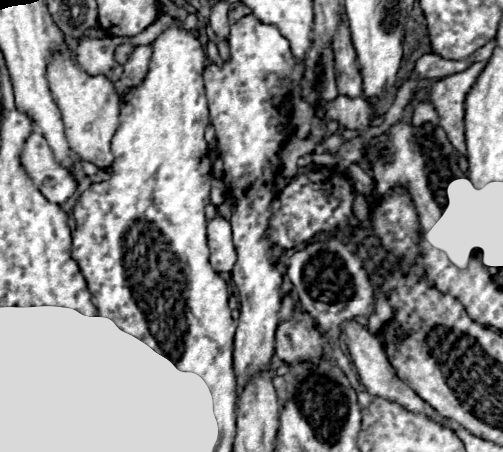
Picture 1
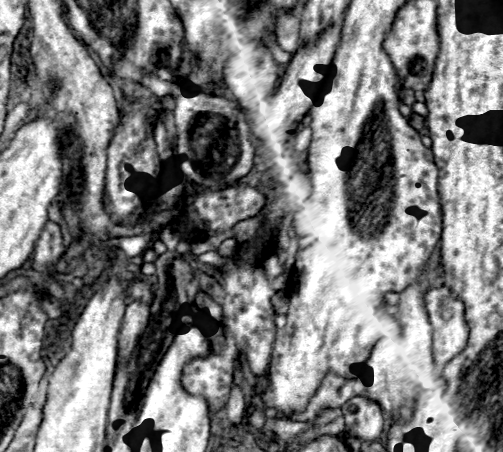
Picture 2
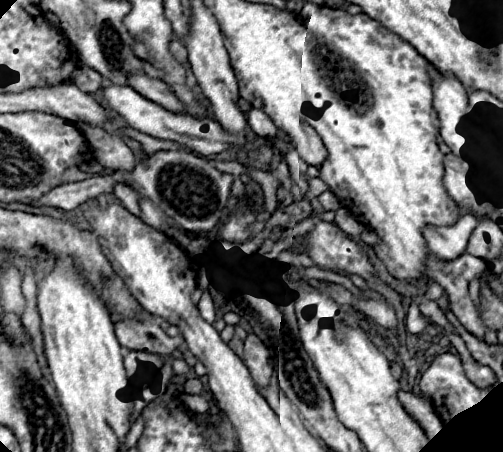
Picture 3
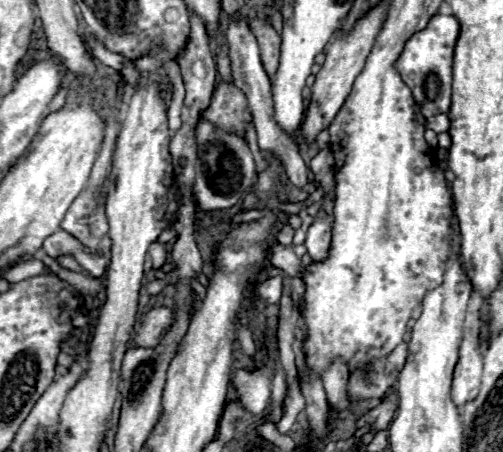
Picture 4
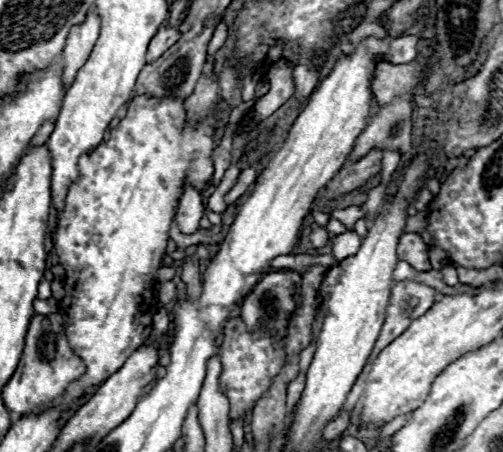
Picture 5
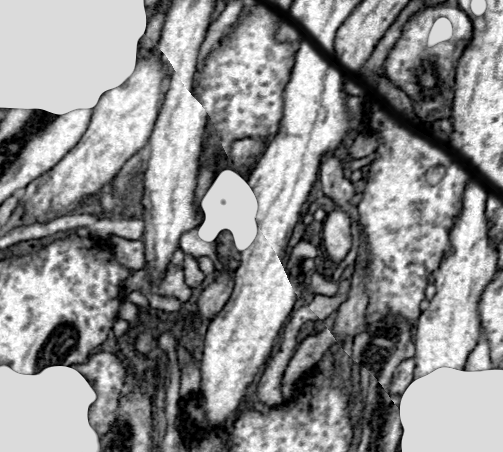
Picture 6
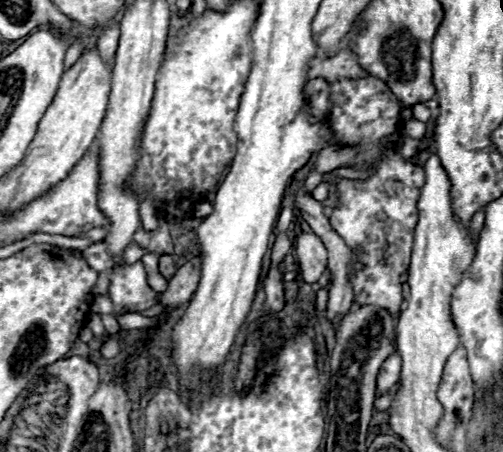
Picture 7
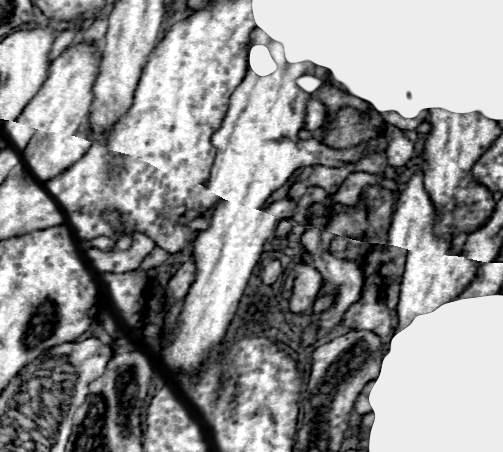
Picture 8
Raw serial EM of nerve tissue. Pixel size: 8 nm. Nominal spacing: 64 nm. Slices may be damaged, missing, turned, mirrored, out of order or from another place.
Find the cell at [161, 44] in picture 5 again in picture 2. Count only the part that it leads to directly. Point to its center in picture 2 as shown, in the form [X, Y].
[364, 420]

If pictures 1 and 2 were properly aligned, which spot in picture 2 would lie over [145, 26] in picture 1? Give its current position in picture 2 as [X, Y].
[307, 438]

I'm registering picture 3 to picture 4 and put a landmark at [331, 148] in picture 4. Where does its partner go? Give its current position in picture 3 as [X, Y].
[254, 103]

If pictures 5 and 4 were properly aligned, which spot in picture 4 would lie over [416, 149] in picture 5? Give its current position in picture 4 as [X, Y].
[114, 360]

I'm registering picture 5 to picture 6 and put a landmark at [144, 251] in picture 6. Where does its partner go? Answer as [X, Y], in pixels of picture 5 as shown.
[394, 249]

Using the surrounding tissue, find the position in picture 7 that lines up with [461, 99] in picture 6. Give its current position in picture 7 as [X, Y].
[439, 80]

